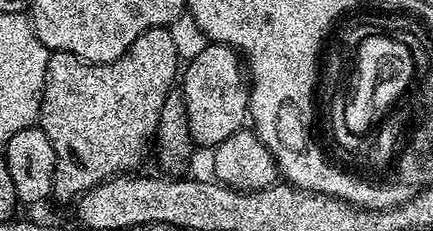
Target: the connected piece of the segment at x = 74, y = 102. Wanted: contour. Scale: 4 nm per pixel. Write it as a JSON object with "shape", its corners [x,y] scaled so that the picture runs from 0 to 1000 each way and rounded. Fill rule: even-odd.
{"shape":[[[358,117],[328,143],[328,160],[300,195],[293,229],[261,273],[203,273],[150,221],[113,234],[88,541],[106,593],[115,593],[115,628],[125,628],[129,667],[129,745],[118,835],[122,866],[182,866],[210,810],[321,727],[314,719],[330,697],[333,667],[339,654],[344,667],[365,541],[365,489],[374,489],[374,437],[383,437],[383,420],[402,390],[404,359],[397,355],[404,342],[409,355],[418,273],[386,117]]]}

